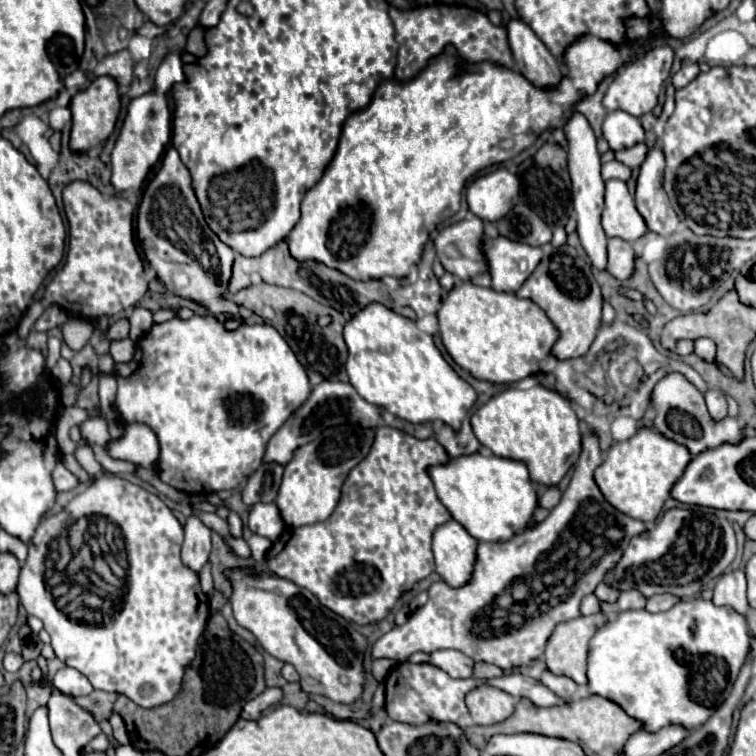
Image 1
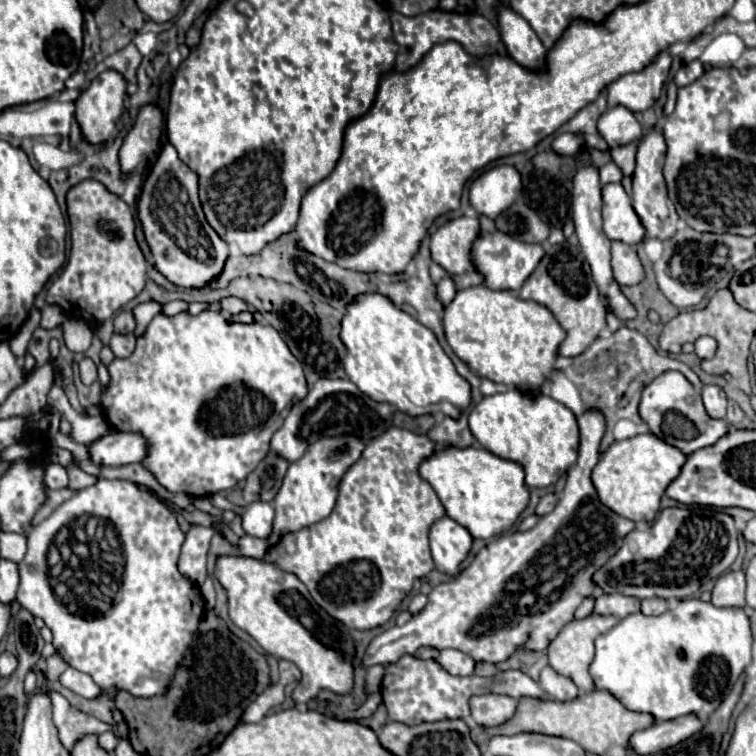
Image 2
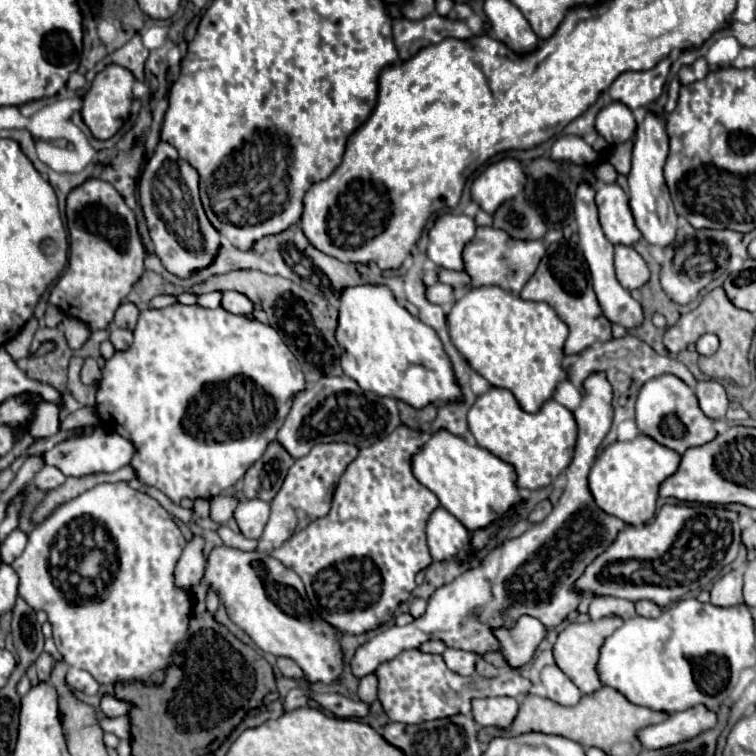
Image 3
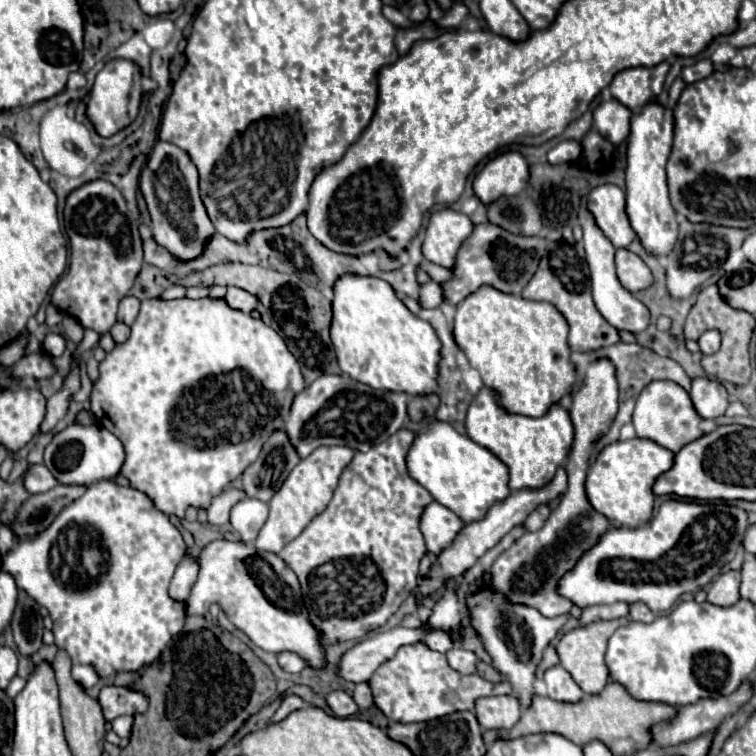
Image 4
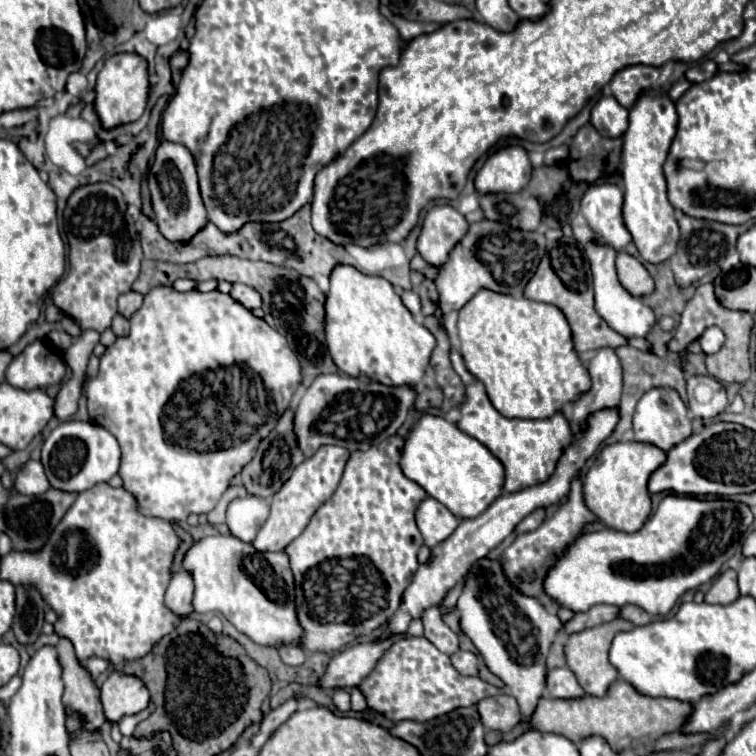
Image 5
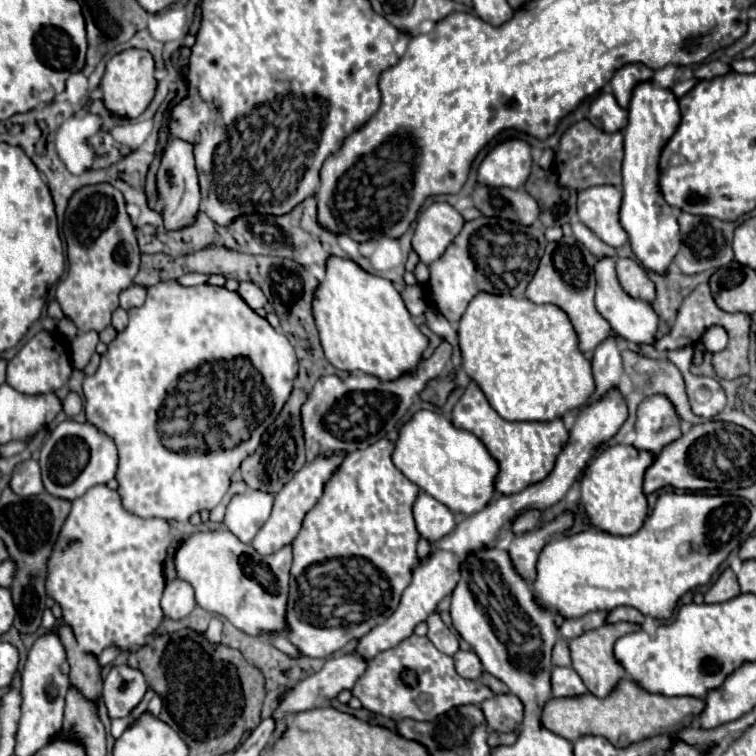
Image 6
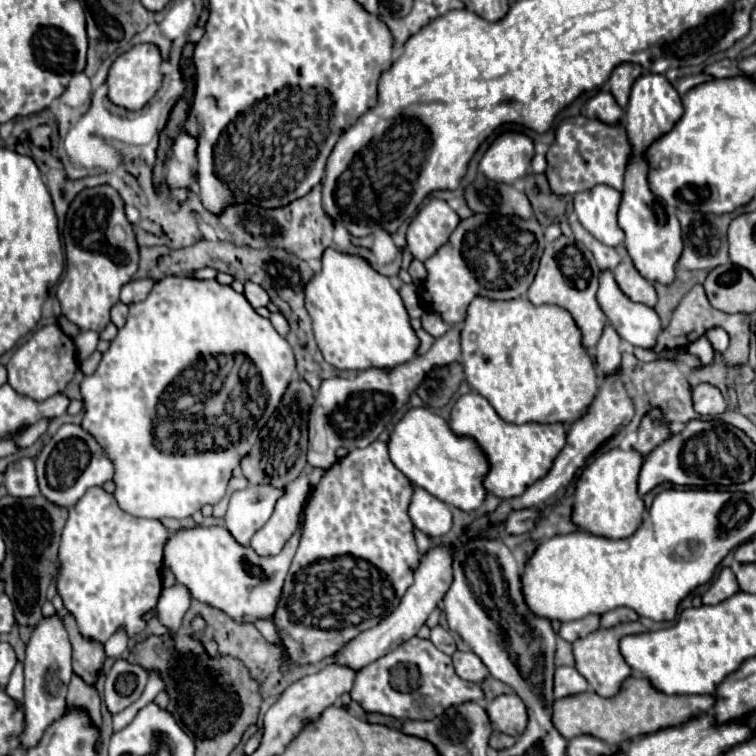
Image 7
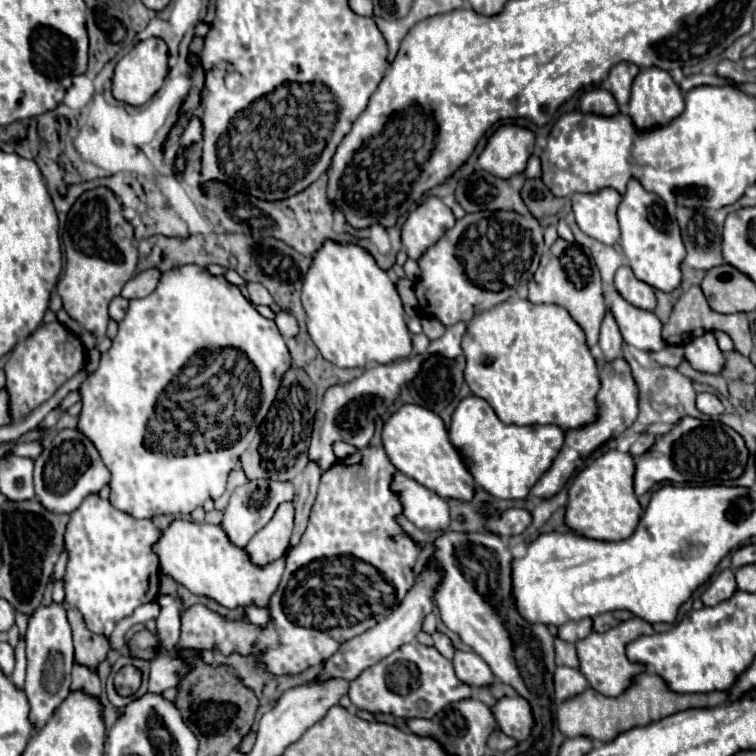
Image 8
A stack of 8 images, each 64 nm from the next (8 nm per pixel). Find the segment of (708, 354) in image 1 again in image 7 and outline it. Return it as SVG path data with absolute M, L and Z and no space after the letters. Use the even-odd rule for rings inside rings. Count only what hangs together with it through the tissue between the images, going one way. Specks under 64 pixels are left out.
M712 328L712 330L706 332L706 336L712 342L712 346L714 346L716 352L726 352L726 348L730 344L730 338L728 338L728 334L722 328Z

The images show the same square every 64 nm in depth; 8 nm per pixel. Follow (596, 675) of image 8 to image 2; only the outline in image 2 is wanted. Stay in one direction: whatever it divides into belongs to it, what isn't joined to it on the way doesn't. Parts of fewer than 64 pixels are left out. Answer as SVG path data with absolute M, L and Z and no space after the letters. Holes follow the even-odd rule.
M588 616L582 620L568 622L558 632L558 636L550 642L550 648L548 648L550 666L558 674L568 676L580 690L584 690L584 692L594 690L594 680L588 672L588 668L592 664L592 656L594 656L594 640L596 640L596 636L602 636L604 632L608 632L608 628L614 628L616 624L618 624L618 618L614 618L614 616Z

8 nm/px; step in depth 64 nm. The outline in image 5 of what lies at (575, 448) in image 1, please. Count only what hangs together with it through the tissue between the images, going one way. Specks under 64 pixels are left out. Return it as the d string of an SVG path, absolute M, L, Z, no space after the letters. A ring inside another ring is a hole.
M452 348L450 360L454 370L460 374L460 378L466 384L466 396L464 402L458 406L462 418L458 420L458 428L466 434L474 436L478 442L482 442L504 466L504 492L520 492L528 486L540 484L550 478L550 474L556 468L558 458L562 456L564 448L568 448L572 440L572 430L562 416L562 412L546 418L546 420L520 420L520 418L504 418L488 400L488 394L480 382L474 382L470 372L466 370L462 356Z

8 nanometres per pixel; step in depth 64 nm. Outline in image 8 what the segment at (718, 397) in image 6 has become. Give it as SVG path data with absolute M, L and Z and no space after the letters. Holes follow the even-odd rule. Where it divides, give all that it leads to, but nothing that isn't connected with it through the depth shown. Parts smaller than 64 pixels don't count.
M698 394L696 406L698 406L698 410L702 414L708 414L708 416L724 414L724 406L722 406L722 402L714 394Z

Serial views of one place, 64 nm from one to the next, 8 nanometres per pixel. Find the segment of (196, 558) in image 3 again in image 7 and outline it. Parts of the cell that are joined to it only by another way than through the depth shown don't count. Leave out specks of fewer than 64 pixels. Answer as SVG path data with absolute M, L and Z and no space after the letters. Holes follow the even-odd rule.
M176 584L172 588L166 588L162 590L162 596L156 606L158 620L162 622L162 626L168 628L170 634L176 634L188 608L190 608L190 592L186 586Z

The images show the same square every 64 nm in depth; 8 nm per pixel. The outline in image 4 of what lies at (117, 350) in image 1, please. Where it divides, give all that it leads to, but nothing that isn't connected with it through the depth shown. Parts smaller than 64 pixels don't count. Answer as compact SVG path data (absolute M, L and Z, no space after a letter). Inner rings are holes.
M116 322L116 324L112 326L110 334L112 334L114 342L124 342L124 340L128 340L128 336L130 336L130 328L128 328L124 322Z

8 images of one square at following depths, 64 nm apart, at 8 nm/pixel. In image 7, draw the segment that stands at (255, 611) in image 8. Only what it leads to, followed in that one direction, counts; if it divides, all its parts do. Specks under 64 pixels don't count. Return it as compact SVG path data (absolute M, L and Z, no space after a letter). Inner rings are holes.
M254 620L254 626L258 628L258 632L268 640L268 642L280 642L280 636L276 632L276 626L272 620Z

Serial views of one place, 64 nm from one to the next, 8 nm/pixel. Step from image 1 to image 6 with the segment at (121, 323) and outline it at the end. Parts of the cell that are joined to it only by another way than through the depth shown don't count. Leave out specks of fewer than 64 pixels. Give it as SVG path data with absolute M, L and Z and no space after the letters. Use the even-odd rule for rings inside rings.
M138 284L128 286L128 288L120 294L120 306L126 308L126 310L130 310L130 308L134 308L134 306L144 304L146 292L148 292L148 290L146 290L146 288L140 288Z

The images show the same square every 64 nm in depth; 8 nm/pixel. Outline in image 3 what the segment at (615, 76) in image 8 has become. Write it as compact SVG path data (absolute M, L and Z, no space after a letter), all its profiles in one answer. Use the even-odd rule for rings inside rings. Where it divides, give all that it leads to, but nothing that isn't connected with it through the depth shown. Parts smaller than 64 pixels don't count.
M664 58L652 70L622 72L608 90L610 98L626 104L630 110L648 106L662 94L668 70L670 70L670 60Z

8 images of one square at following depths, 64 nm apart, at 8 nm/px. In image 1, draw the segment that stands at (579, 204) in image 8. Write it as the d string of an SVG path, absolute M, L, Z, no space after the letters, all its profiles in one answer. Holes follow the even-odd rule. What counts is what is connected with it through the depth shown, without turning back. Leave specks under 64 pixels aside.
M622 180L606 182L606 204L602 212L602 228L608 238L622 238L626 242L636 242L642 238L648 228L644 218L634 206L626 184Z

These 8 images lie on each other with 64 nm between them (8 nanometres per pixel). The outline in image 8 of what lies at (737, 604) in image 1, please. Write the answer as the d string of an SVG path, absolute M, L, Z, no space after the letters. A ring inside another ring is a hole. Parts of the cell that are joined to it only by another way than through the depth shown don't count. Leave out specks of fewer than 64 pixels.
M724 570L724 572L720 572L720 574L710 582L710 586L704 590L702 602L704 602L704 606L716 606L718 602L728 600L734 592L736 592L734 572L732 572L732 570Z

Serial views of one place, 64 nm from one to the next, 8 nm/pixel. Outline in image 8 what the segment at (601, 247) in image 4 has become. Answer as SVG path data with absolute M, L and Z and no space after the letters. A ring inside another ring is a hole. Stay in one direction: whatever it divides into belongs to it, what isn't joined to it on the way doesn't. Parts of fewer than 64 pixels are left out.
M618 292L606 294L606 306L610 306L620 332L624 336L624 342L630 346L636 346L638 350L658 352L662 350L664 338L662 338L662 322L656 318L654 312L644 312L628 304L620 298Z

